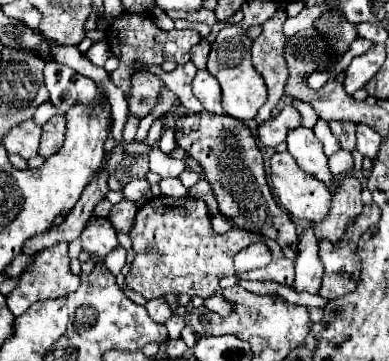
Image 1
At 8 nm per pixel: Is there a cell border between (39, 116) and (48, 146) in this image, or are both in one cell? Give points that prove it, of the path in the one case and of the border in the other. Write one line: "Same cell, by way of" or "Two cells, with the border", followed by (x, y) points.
Two cells, with the border (41, 127), (50, 118), (52, 118), (52, 116), (55, 113), (58, 112)

